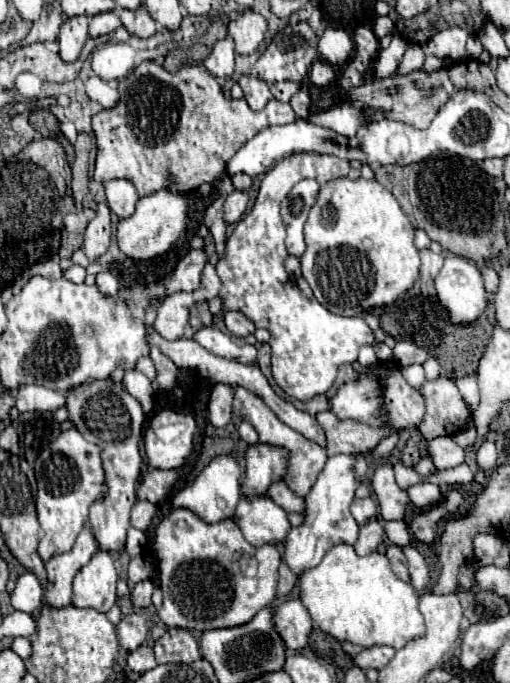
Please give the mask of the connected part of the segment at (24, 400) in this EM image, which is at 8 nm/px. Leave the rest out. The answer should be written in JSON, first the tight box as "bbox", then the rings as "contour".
{"bbox":[17,384,65,412],"contour":[[[27,384],[17,390],[17,410],[33,412],[33,410],[57,410],[65,402],[65,392],[47,390],[39,384]]]}

